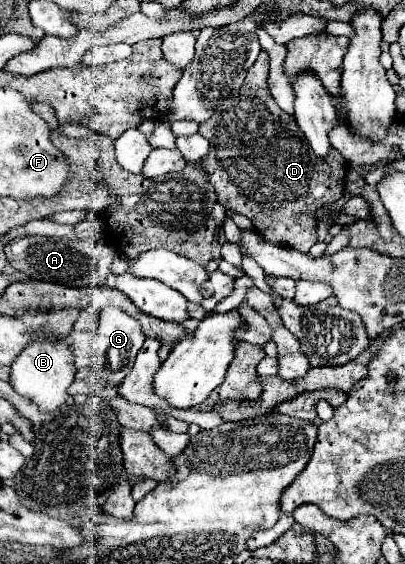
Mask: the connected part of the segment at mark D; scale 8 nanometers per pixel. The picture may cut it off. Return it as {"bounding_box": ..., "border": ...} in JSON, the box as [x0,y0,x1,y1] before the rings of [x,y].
{"bounding_box":[196,50,346,250],"border":[[[262,50],[258,60],[248,70],[248,76],[238,94],[232,94],[220,104],[220,112],[200,126],[200,134],[210,140],[210,150],[196,164],[206,170],[210,184],[218,194],[218,202],[252,220],[254,228],[272,244],[310,250],[316,242],[316,210],[324,202],[336,202],[344,192],[346,160],[338,150],[330,150],[326,158],[318,158],[306,142],[296,120],[278,108],[268,88],[268,54]]]}

